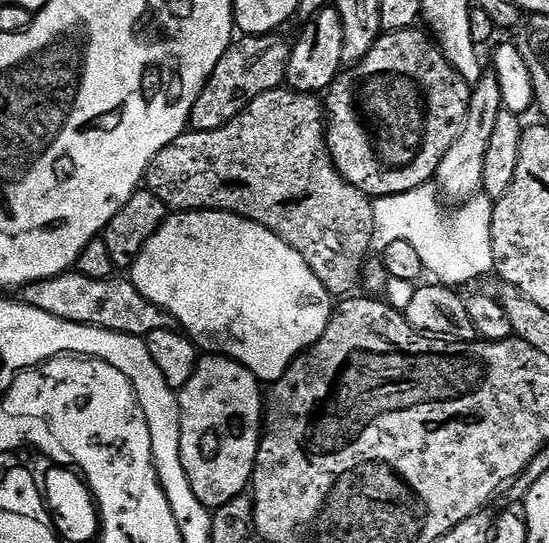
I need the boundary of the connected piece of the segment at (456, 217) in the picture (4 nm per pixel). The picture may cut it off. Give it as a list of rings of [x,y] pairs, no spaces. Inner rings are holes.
[[[425,185],[410,189],[401,195],[387,195],[373,202],[374,237],[372,251],[382,253],[393,241],[410,241],[418,257],[422,257],[425,272],[437,275],[441,284],[453,289],[459,283],[472,283],[495,268],[492,248],[493,200],[483,193],[477,193],[455,208],[452,216],[444,215],[440,208],[441,196],[437,188]]]

